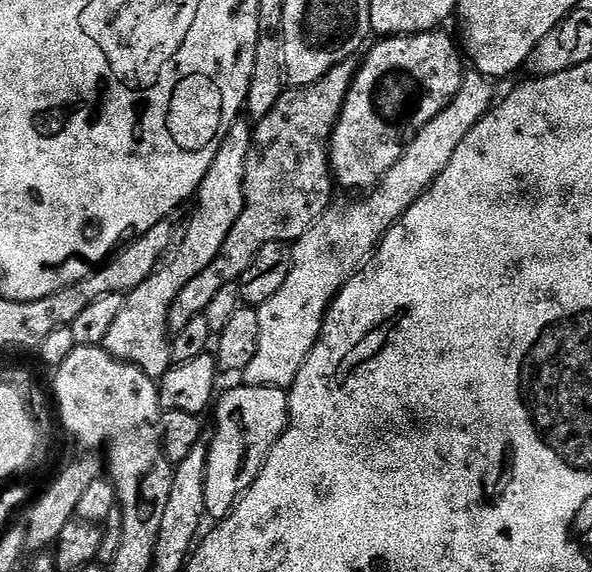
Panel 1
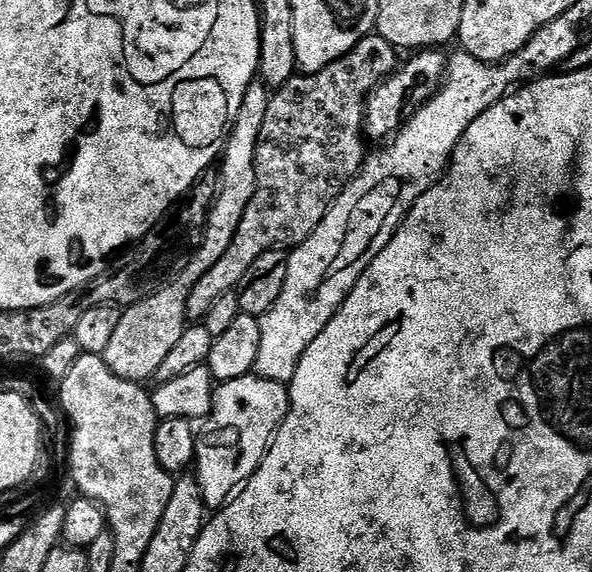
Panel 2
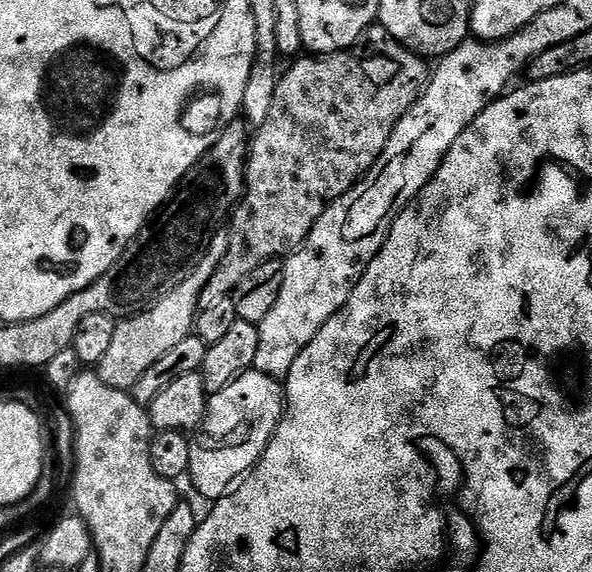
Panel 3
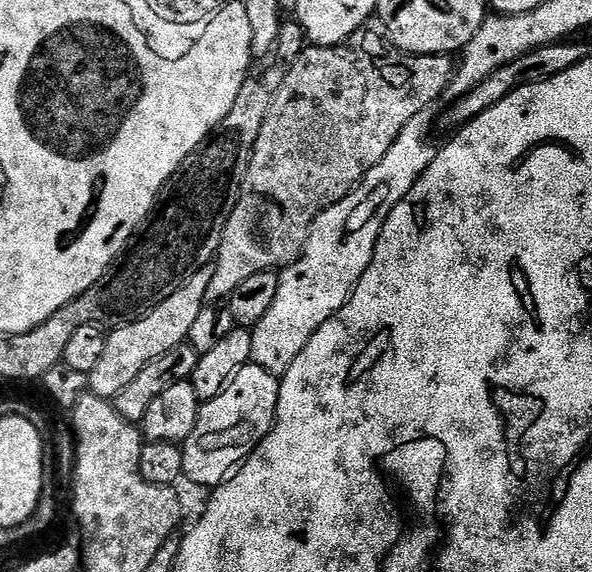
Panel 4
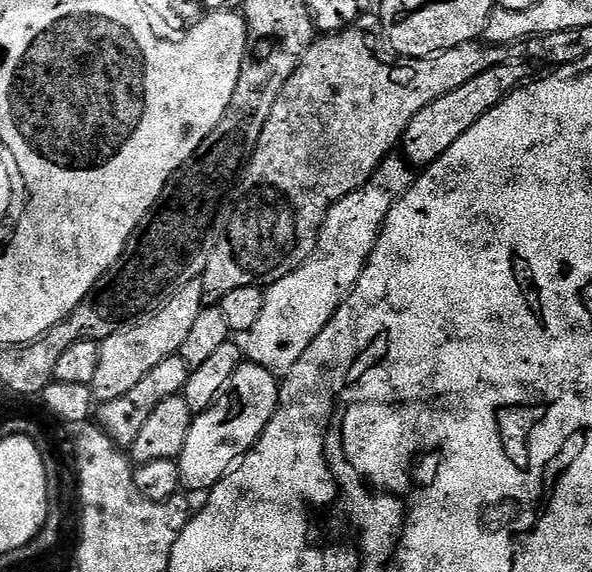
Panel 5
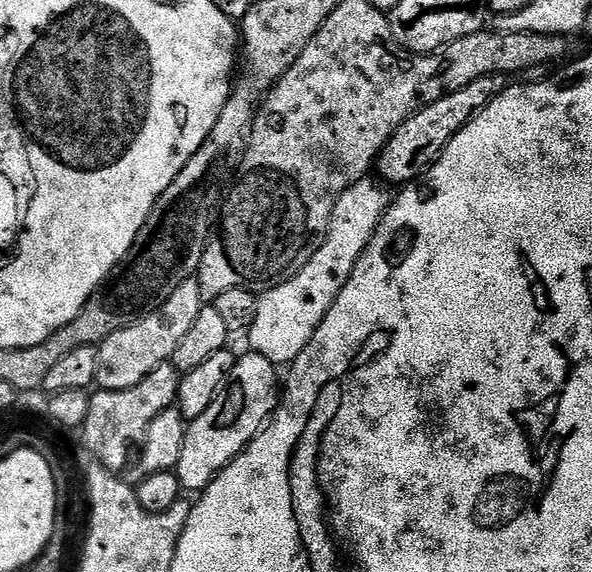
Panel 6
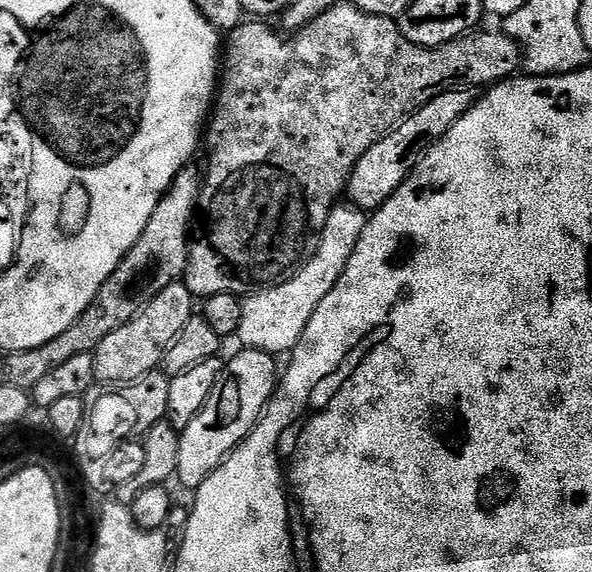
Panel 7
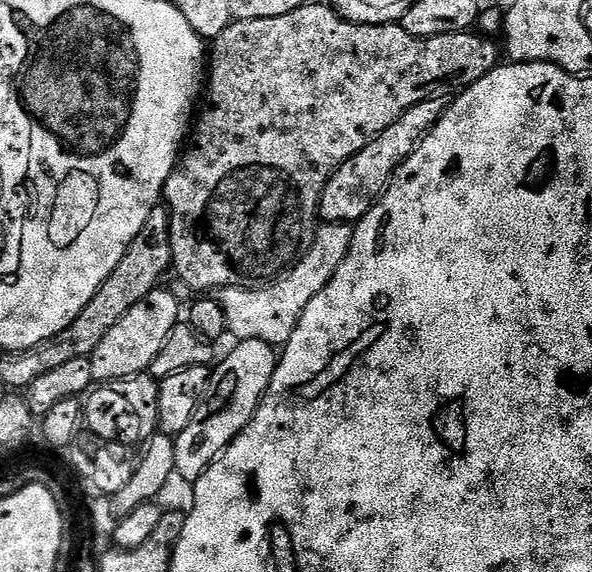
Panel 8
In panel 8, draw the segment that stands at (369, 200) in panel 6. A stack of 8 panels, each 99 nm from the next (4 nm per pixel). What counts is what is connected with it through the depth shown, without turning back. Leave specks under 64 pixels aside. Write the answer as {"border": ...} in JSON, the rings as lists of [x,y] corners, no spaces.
{"border":[[[321,223],[316,230],[316,240],[283,278],[263,286],[219,289],[218,299],[226,314],[228,332],[236,335],[237,341],[261,340],[273,346],[283,346],[290,334],[294,334],[294,326],[298,326],[306,306],[310,306],[310,298],[317,296],[326,282],[334,278],[338,266],[342,266],[350,250],[352,229],[350,224]]]}

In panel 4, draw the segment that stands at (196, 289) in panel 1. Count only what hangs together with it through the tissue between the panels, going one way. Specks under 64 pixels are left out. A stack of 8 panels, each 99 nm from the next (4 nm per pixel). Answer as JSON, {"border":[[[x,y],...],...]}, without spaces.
{"border":[[[367,27],[359,28],[349,38],[348,43],[339,44],[333,48],[305,47],[300,57],[285,71],[282,86],[272,98],[270,114],[266,114],[266,122],[262,124],[262,134],[258,134],[252,161],[240,191],[240,201],[236,203],[226,222],[220,251],[214,261],[214,278],[210,278],[210,290],[206,290],[205,304],[221,303],[225,298],[231,296],[234,289],[242,286],[242,282],[246,282],[246,278],[254,278],[254,274],[276,272],[292,265],[304,253],[312,224],[320,217],[320,213],[325,212],[330,206],[342,202],[342,198],[351,194],[362,183],[364,176],[370,174],[370,170],[374,170],[374,166],[378,166],[378,162],[382,162],[382,158],[386,158],[386,150],[390,150],[390,146],[394,146],[394,142],[398,138],[398,134],[402,134],[406,122],[410,122],[410,118],[414,118],[414,114],[429,111],[433,107],[432,100],[438,99],[440,95],[443,97],[447,93],[454,71],[454,60],[451,55],[413,56],[410,52],[401,52],[379,31],[377,31],[378,33],[368,31]]]}

